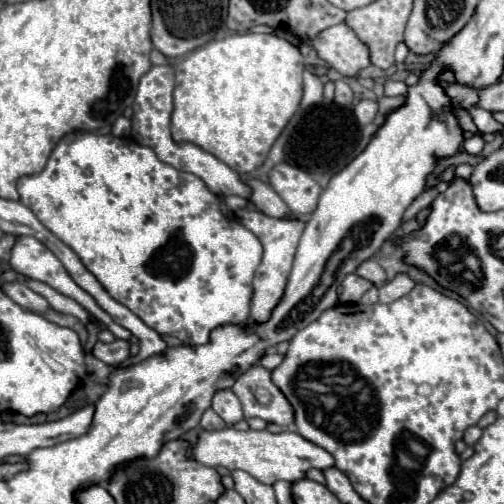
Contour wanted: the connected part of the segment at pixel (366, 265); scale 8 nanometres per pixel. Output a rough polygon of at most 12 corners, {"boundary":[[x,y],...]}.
{"boundary":[[365,260],[355,274],[385,284],[385,270],[375,260]]}

